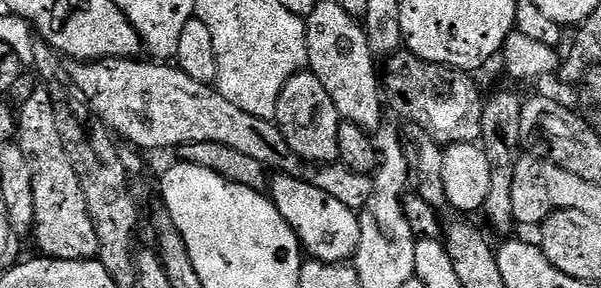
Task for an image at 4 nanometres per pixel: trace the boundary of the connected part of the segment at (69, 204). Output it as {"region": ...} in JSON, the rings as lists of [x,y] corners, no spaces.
{"region":[[[46,88],[32,91],[17,110],[16,144],[32,169],[32,199],[36,199],[32,241],[38,244],[37,252],[43,257],[55,257],[61,261],[97,258],[98,240],[84,203],[84,191],[80,191],[80,179],[76,179],[76,171],[72,171],[64,143],[60,143],[56,113],[52,111],[52,99]]]}

